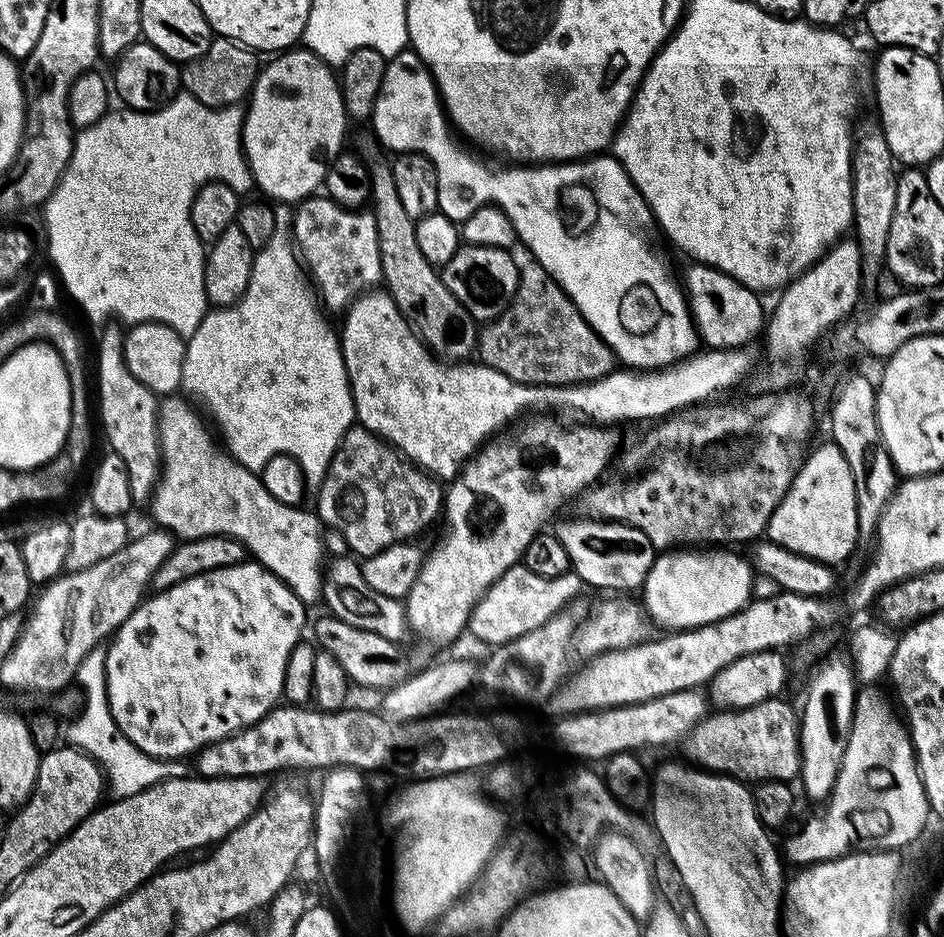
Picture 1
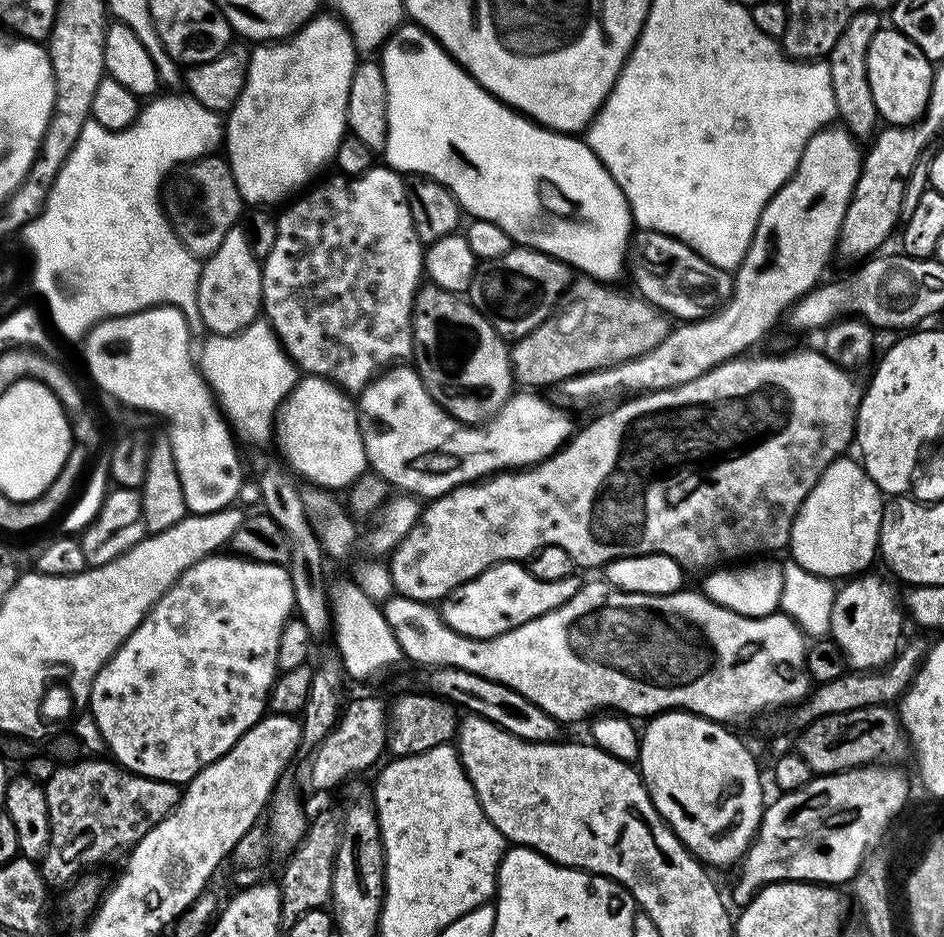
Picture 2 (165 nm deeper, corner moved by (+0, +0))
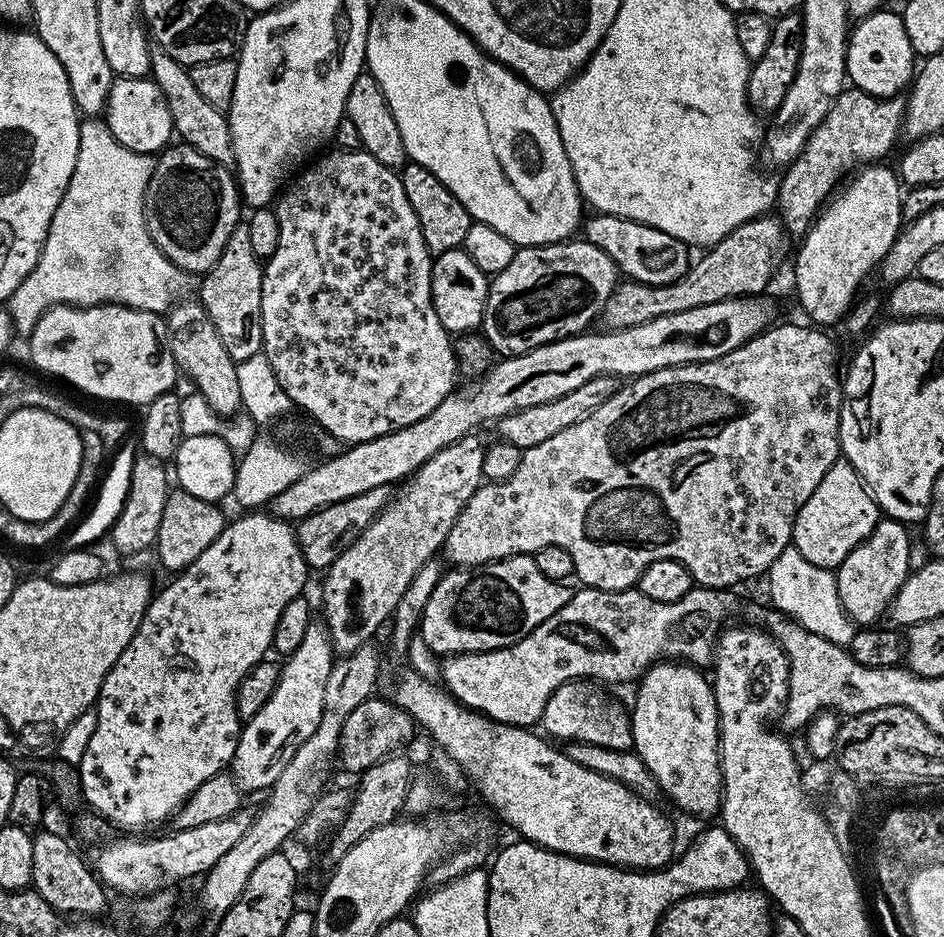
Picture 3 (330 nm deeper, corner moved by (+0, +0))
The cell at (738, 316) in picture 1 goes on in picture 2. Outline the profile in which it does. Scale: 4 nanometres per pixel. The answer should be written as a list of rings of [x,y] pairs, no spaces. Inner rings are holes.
[[[636,230],[631,233],[626,251],[626,272],[629,277],[632,275],[632,280],[636,283],[635,291],[639,295],[669,317],[675,318],[677,316],[675,319],[680,322],[703,320],[721,303],[721,269],[714,267],[710,262],[706,262],[694,250],[690,250],[690,246],[683,244],[678,238],[670,238],[661,232]]]

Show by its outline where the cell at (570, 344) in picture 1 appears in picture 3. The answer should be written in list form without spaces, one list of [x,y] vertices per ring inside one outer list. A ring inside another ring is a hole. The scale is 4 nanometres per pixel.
[[[765,214],[735,228],[726,238],[713,244],[703,253],[700,261],[693,263],[680,280],[672,284],[654,286],[635,282],[617,283],[602,313],[609,329],[629,328],[666,314],[682,314],[682,310],[694,310],[694,306],[710,306],[710,302],[722,302],[739,296],[758,296],[772,280],[772,271],[780,260],[786,233],[777,217]]]

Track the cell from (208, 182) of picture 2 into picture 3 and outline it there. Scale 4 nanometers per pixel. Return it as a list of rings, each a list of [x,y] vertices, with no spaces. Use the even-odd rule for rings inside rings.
[[[169,146],[155,157],[150,182],[144,191],[144,221],[150,238],[174,266],[189,274],[203,274],[218,262],[230,234],[241,223],[241,194],[233,173],[225,165],[206,158],[206,154],[193,148],[179,147]]]

